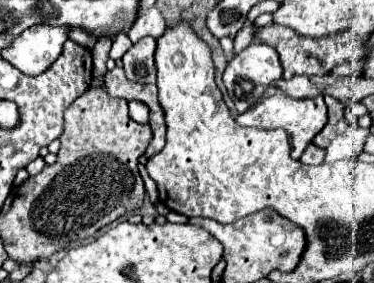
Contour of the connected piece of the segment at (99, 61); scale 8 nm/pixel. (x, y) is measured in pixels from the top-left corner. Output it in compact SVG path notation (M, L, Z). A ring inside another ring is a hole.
M102 37L94 49L92 49L92 57L94 57L94 75L106 75L106 61L110 59L110 47L112 47L112 39L110 37Z

